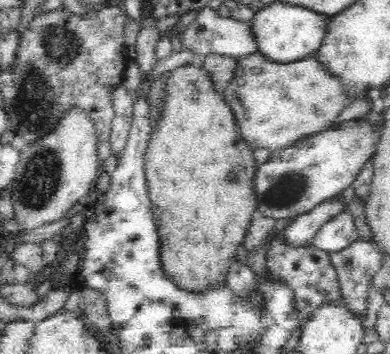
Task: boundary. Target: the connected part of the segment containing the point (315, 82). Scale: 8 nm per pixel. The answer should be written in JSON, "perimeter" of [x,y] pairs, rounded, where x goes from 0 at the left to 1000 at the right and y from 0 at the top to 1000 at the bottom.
{"perimeter":[[[656,144],[610,161],[597,218],[574,240],[569,266],[595,311],[610,387],[644,432],[659,421],[685,421],[695,432],[715,429],[779,390],[792,390],[795,381],[836,370],[844,342],[859,336],[859,328],[874,319],[874,305],[895,294],[882,285],[862,223],[833,206],[803,153],[787,167],[731,184],[695,178],[674,167]]]}

